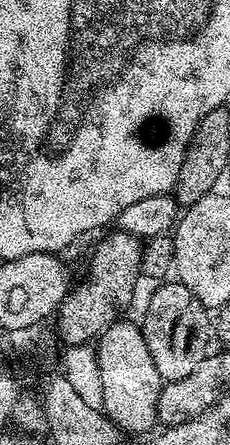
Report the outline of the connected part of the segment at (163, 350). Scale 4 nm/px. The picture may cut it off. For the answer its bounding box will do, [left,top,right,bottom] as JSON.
[142,283,214,382]

